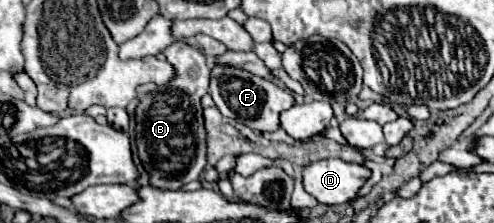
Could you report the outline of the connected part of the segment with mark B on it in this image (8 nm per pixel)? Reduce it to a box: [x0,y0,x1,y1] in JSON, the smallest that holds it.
[134,41,210,191]

